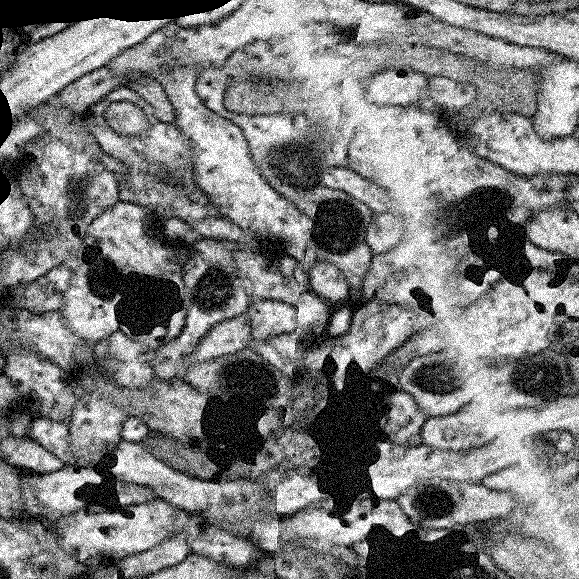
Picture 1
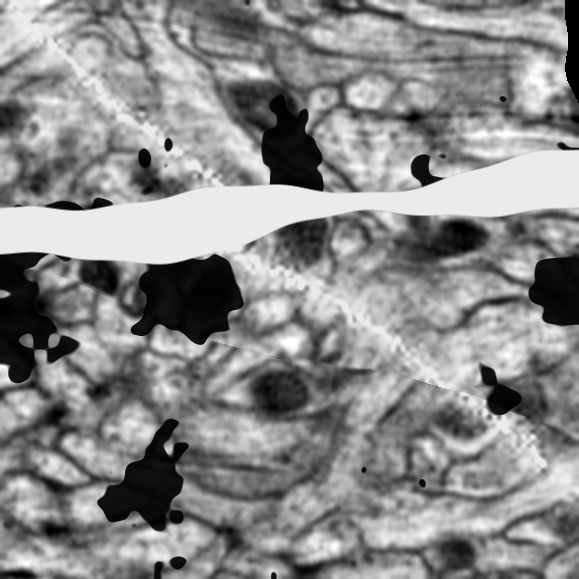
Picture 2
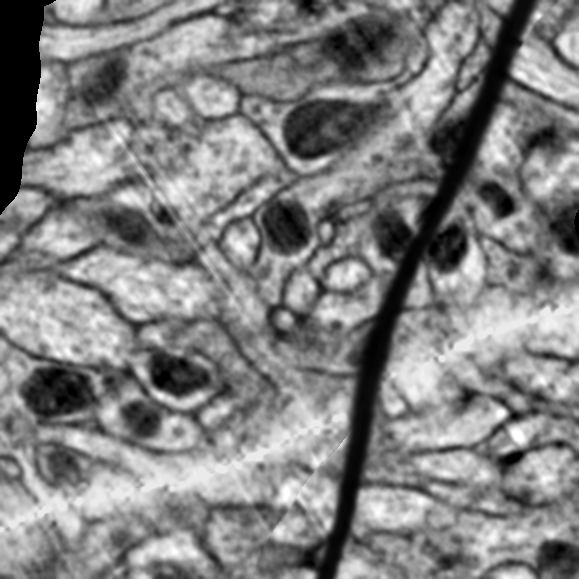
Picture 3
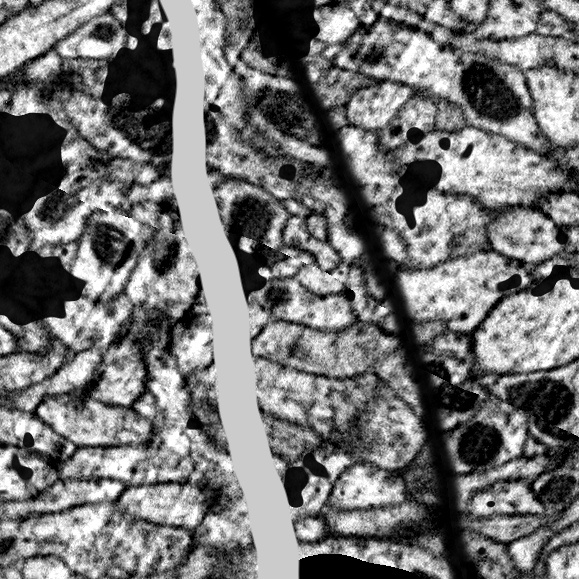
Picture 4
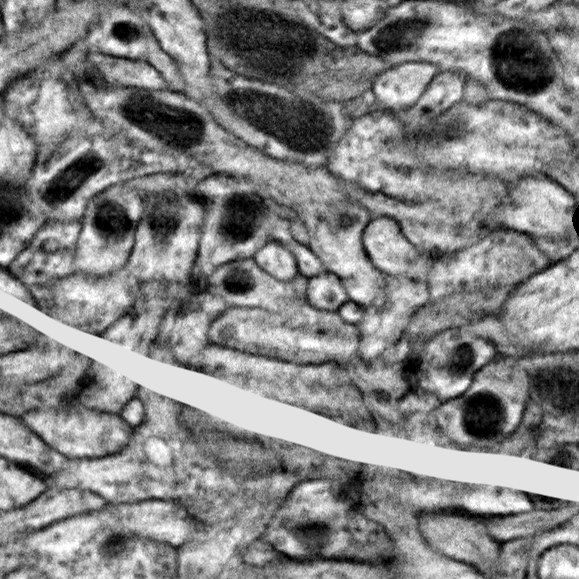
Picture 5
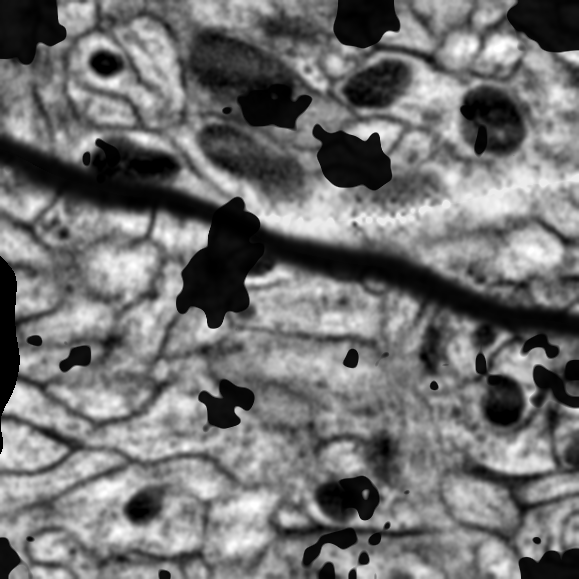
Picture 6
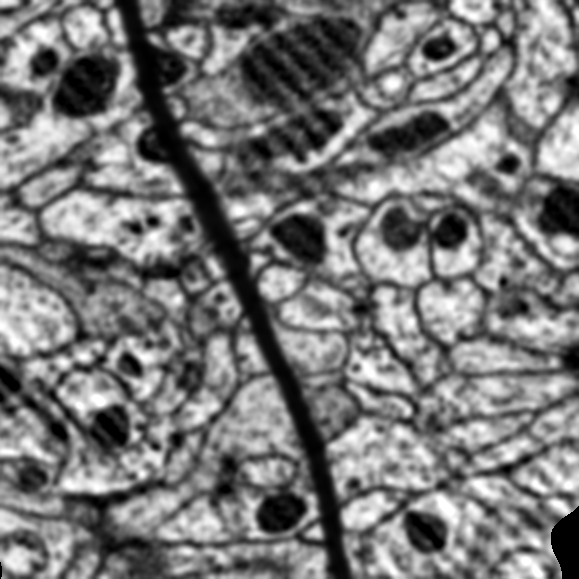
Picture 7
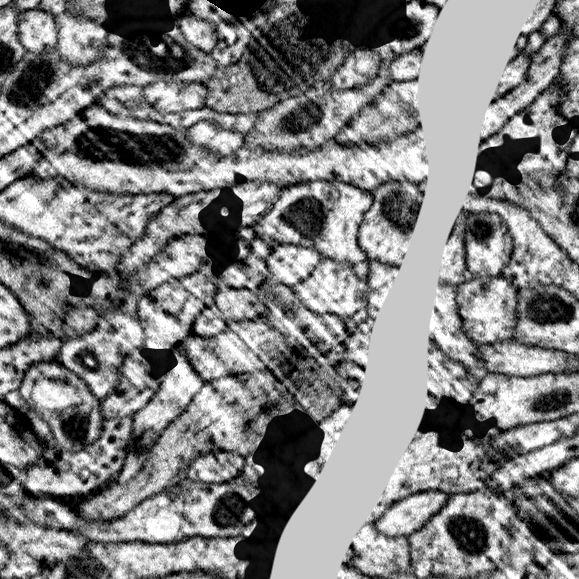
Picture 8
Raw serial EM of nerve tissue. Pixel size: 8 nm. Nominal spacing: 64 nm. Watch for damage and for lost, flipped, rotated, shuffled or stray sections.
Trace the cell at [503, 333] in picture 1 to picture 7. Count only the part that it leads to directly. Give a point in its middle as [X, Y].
[1, 309]

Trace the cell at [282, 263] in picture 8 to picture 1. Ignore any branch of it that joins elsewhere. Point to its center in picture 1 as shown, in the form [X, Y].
[267, 318]

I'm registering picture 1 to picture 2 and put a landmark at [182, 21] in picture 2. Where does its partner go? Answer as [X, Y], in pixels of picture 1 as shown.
[213, 84]

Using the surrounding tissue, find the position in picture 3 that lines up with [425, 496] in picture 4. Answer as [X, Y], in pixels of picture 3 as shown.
[235, 497]

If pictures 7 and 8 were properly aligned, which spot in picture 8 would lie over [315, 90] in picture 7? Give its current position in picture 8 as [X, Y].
[306, 74]

